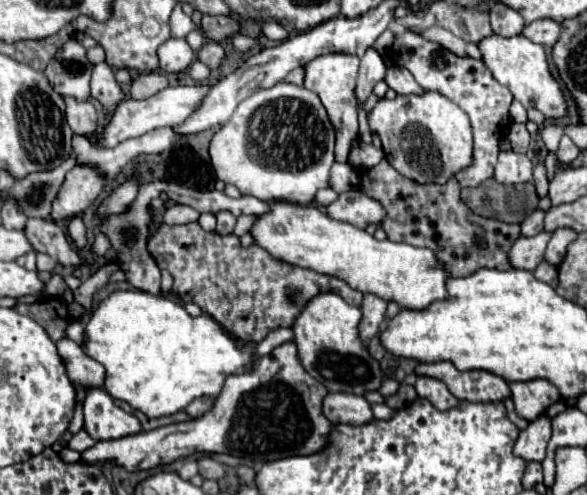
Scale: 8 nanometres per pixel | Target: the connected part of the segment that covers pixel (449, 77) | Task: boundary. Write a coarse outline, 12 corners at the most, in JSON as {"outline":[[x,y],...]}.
{"outline":[[420,32],[394,36],[392,60],[458,104],[474,134],[460,186],[492,176],[510,90],[482,60]]}

